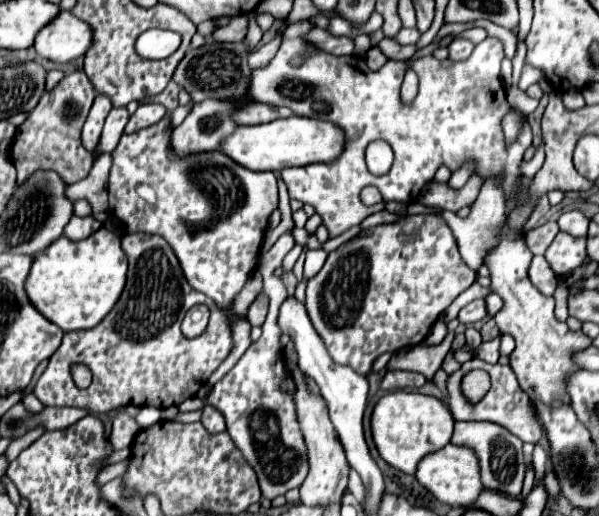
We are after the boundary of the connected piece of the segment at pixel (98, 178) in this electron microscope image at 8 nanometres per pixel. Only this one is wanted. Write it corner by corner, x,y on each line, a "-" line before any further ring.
105,152
93,164
91,174
83,182
77,182
75,186
67,186
67,198
71,198
71,202
75,202
79,198
89,200
89,204
93,206
93,216
99,222
109,220
109,214
107,214
107,180
109,180
109,170
111,170
111,154

